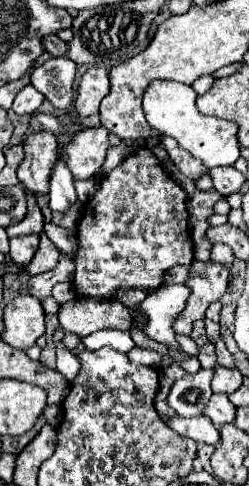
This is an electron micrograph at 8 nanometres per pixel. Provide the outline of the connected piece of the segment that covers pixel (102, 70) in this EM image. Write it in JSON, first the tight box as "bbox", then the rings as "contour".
{"bbox":[74,67,110,119],"contour":[[[90,67],[82,75],[82,81],[76,91],[76,101],[74,101],[74,107],[76,107],[76,113],[80,115],[80,119],[98,113],[100,101],[108,93],[108,85],[110,83],[108,83],[106,67]]]}

